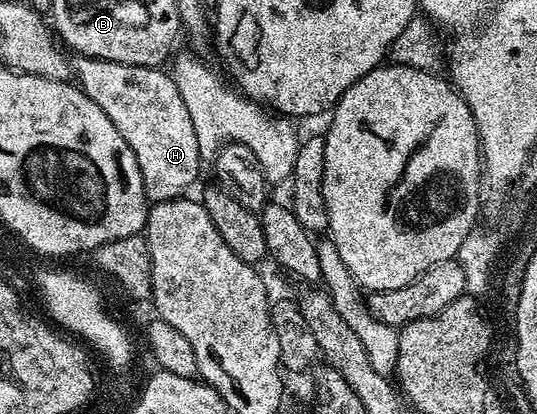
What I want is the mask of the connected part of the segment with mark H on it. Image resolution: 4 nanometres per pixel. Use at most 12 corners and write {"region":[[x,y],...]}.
{"region":[[78,55],[76,83],[131,146],[145,199],[203,157],[172,75]]}

